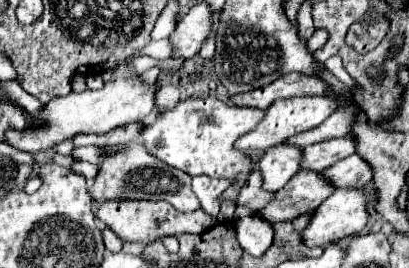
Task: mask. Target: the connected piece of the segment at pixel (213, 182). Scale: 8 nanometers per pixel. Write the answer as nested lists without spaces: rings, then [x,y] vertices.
[[[194,177],[192,191],[196,193],[202,209],[212,217],[218,215],[218,197],[230,187],[232,180],[208,179],[208,177]]]

